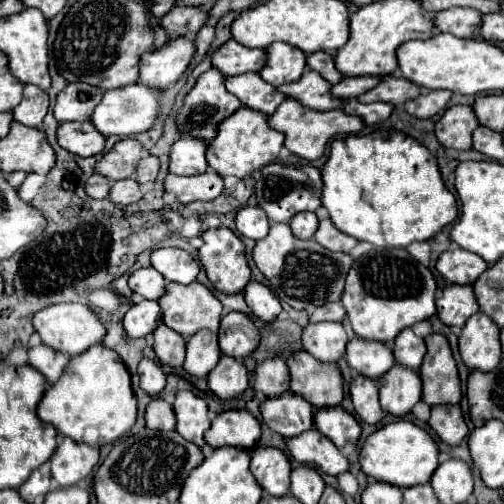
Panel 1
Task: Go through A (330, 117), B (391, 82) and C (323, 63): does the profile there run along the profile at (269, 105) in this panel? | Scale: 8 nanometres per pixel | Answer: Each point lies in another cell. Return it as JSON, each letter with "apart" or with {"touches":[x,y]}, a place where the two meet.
{"A":{"touches":[277,107]},"B":"apart","C":"apart"}

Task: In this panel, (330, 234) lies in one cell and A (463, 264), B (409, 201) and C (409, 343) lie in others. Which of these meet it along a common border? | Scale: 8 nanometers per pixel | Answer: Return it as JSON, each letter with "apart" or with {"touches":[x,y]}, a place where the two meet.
{"A":"apart","B":{"touches":[339,229]},"C":"apart"}

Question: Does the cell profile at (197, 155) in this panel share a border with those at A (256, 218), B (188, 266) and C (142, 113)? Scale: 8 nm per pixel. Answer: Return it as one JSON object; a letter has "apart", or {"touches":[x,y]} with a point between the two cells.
{"A":"apart","B":"apart","C":"apart"}

